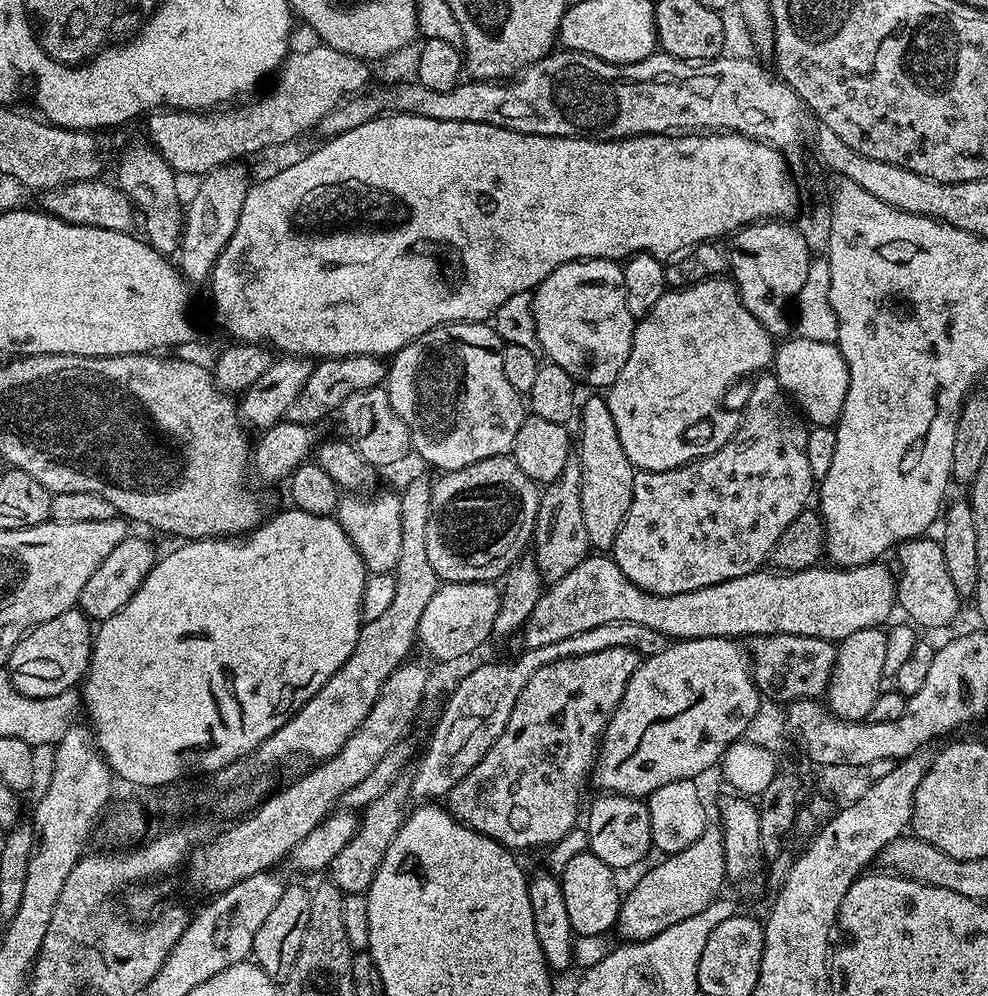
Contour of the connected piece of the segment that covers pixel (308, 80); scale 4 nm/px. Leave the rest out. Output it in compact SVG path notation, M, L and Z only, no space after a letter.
M316 42L313 48L304 48L301 52L289 51L271 81L272 89L265 96L252 98L257 100L244 102L249 104L203 112L153 111L147 117L151 143L176 174L185 172L199 178L223 164L239 161L239 156L252 156L255 152L288 144L303 132L311 128L313 131L330 110L369 87L372 72L368 68L371 67L365 61L342 54L342 50L329 48L323 42Z

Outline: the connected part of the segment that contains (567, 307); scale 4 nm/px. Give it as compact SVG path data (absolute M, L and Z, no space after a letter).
M571 260L568 264L563 264L555 268L551 274L544 279L532 292L532 305L534 306L534 326L538 326L538 342L540 352L543 353L551 363L562 366L566 374L570 374L572 379L581 385L589 384L592 390L607 390L618 378L622 366L626 366L626 358L630 354L632 345L632 335L637 326L637 321L632 315L630 306L626 302L626 286L624 285L624 269L614 260Z

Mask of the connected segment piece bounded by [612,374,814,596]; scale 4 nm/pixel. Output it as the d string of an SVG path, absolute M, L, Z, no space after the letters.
M760 374L755 380L744 421L739 421L732 437L717 452L691 460L681 468L637 471L630 510L619 528L612 557L644 592L656 596L690 593L757 571L763 565L760 563L771 557L782 530L809 507L808 499L814 496L810 462L806 459L809 425L782 390L776 375Z

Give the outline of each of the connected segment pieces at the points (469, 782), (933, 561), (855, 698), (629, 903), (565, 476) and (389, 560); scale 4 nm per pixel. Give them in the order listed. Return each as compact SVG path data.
M618 647L574 659L559 660L558 663L553 664L553 670L543 668L535 672L530 682L526 682L522 694L518 694L518 702L510 714L510 722L506 722L506 730L502 730L498 742L490 746L482 762L478 762L478 766L474 766L474 770L470 770L470 774L466 774L466 778L462 778L462 782L458 782L458 786L451 788L447 794L448 811L468 828L473 828L475 832L480 832L483 836L494 838L506 848L513 850L542 848L544 850L556 844L566 837L569 831L577 827L579 820L576 819L579 816L581 819L582 816L580 799L584 796L584 787L589 787L590 773L596 762L604 731L620 704L616 696L618 694L616 688L596 692L598 696L578 696L578 702L576 702L576 696L570 696L570 692L558 690L558 672L560 668L564 668L564 663L584 664L584 659L596 660L596 664L612 664L612 668L604 668L600 676L608 676L608 680L612 680L612 676L620 672L620 680L616 680L616 684L620 684L621 694L625 694L625 688L641 662L641 657L632 648Z
M917 538L907 540L895 549L894 556L900 559L900 572L896 576L896 603L913 625L924 628L944 628L960 612L962 597L954 590L950 574L946 571L946 558L942 558L939 539Z
M878 627L858 630L850 634L850 638L839 641L836 665L826 693L826 707L833 716L849 722L860 722L870 714L870 706L874 706L882 691L880 680L885 679L887 637L887 631L883 627Z
M709 826L698 842L661 860L664 861L654 865L621 899L618 932L625 936L625 941L652 939L667 927L701 913L717 900L722 892L720 887L726 884L724 833L719 827Z
M569 458L562 474L543 485L530 544L533 549L536 547L534 555L540 575L548 582L558 581L570 574L570 570L574 570L574 566L590 554L586 522L582 522L582 470L579 459Z
M395 491L375 492L341 495L334 518L346 530L350 542L354 542L369 572L395 572L402 547L402 502Z

